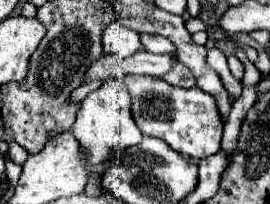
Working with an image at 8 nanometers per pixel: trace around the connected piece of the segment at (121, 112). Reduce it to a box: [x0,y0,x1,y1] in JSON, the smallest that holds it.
[71,78,143,178]

